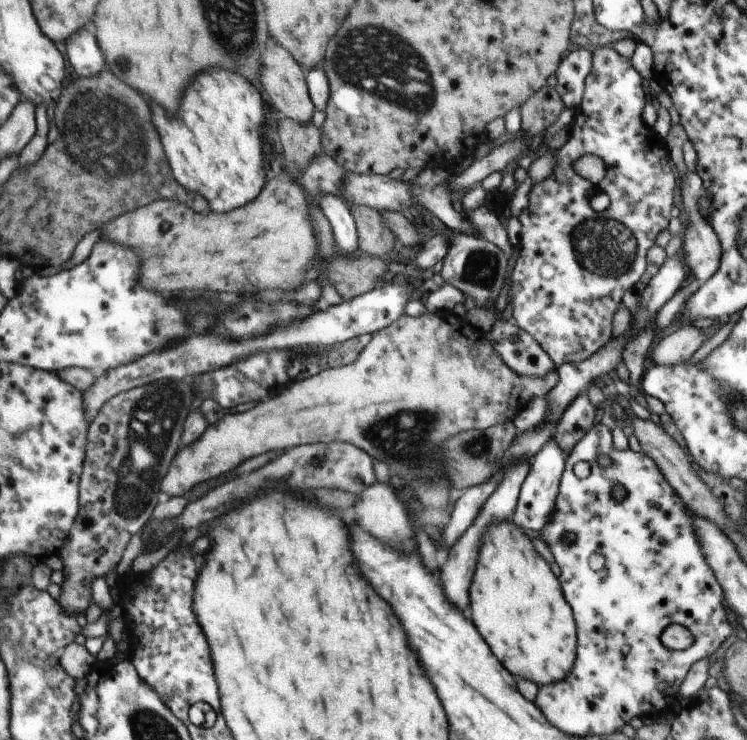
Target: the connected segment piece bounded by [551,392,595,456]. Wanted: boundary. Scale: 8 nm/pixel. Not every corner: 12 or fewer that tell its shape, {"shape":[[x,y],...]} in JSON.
{"shape":[[586,393],[561,413],[552,440],[566,456],[593,426]]}

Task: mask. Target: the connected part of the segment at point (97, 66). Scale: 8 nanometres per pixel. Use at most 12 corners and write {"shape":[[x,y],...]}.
{"shape":[[87,28],[67,42],[78,78],[105,68],[105,54]]}

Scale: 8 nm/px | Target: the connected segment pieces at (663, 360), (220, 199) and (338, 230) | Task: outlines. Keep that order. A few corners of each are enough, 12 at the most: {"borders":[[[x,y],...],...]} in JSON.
{"borders":[[[693,325],[677,328],[653,346],[653,365],[685,363],[708,338]],[[237,72],[151,102],[176,179],[229,212],[263,186],[263,104]],[[319,193],[334,244],[356,255],[355,225],[344,200]]]}

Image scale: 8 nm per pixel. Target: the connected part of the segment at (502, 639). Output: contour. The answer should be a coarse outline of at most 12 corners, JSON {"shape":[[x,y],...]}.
{"shape":[[511,519],[480,534],[471,622],[511,674],[562,681],[576,624]]}

